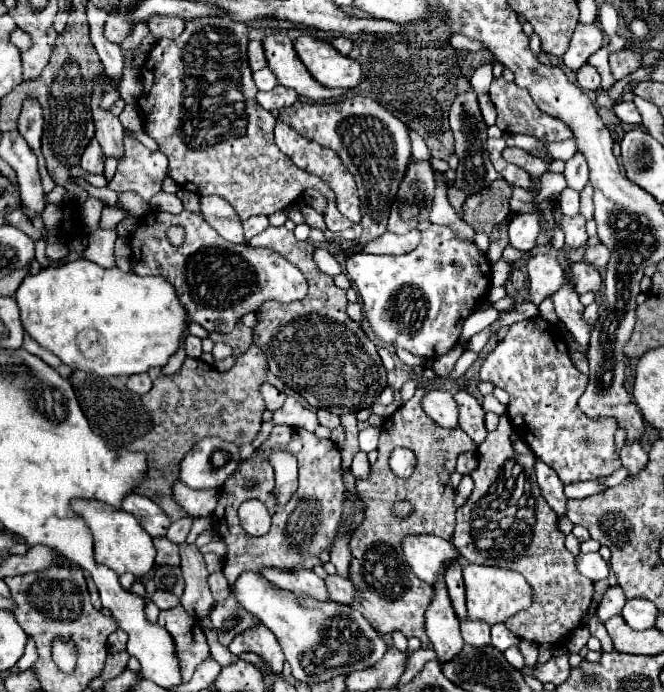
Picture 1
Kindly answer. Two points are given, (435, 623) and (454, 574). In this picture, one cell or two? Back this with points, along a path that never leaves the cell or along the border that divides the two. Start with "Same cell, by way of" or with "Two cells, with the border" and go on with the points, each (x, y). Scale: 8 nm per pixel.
Two cells, with the border (443, 579), (446, 583), (453, 611), (460, 622)

